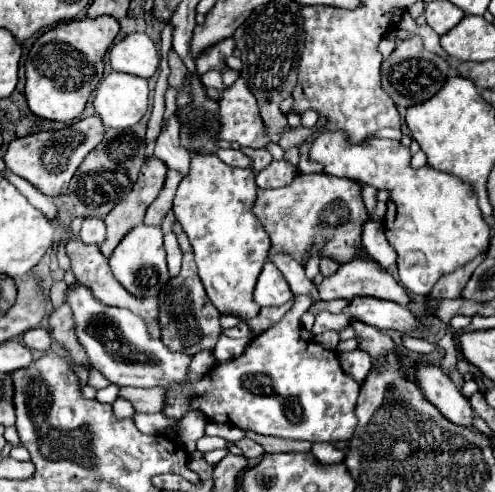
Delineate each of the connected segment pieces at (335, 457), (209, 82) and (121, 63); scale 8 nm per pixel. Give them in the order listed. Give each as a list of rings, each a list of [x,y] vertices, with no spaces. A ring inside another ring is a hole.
[[[313,444],[311,452],[317,456],[319,462],[323,464],[335,464],[335,462],[343,462],[345,452],[337,450],[333,444]]]
[[[209,70],[209,72],[205,72],[205,74],[201,76],[201,82],[203,82],[205,86],[211,86],[211,88],[219,88],[219,90],[225,88],[223,82],[221,82],[221,72],[219,72],[219,70]]]
[[[129,34],[109,50],[113,70],[151,78],[159,68],[159,54],[147,34]]]

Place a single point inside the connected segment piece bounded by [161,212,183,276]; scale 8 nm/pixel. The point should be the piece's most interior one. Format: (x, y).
(174, 253)

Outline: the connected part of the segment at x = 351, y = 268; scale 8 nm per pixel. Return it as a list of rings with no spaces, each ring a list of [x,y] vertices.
[[[359,254],[353,262],[349,260],[347,264],[339,266],[339,270],[335,274],[325,276],[323,282],[317,286],[317,290],[319,290],[321,300],[337,300],[337,298],[347,298],[349,300],[349,298],[355,298],[355,296],[375,296],[375,298],[383,298],[383,300],[393,300],[401,306],[407,306],[411,302],[405,288],[389,272],[385,272],[371,256],[367,258],[365,254],[363,254],[363,258]]]

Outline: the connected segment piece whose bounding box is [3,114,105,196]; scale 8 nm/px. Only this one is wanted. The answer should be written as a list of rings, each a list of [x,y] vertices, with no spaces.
[[[95,114],[95,116],[89,116],[85,120],[79,120],[71,126],[67,126],[63,130],[37,132],[37,134],[29,134],[29,136],[23,136],[23,138],[15,138],[7,146],[7,152],[3,154],[3,160],[13,174],[29,180],[45,196],[59,196],[67,190],[69,180],[73,178],[73,174],[79,168],[79,164],[83,162],[83,158],[103,138],[105,138],[105,128],[101,124],[101,118]]]

